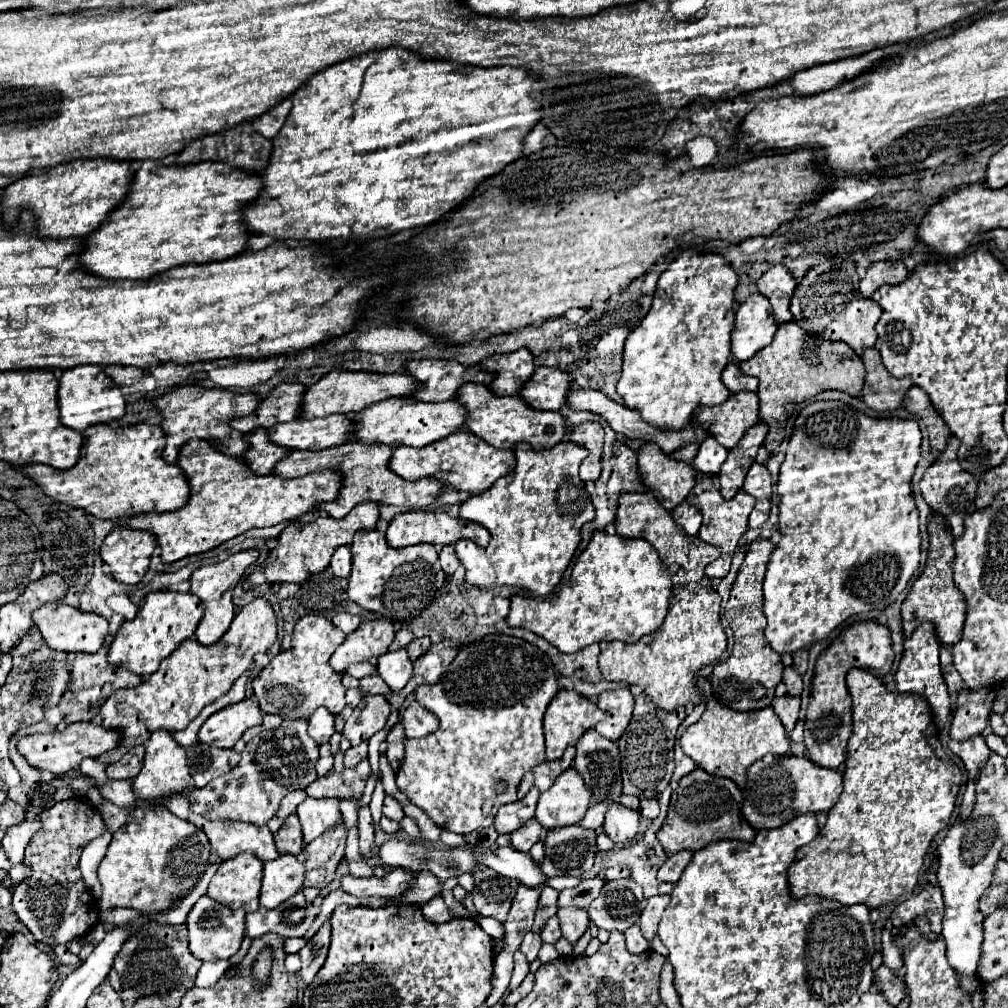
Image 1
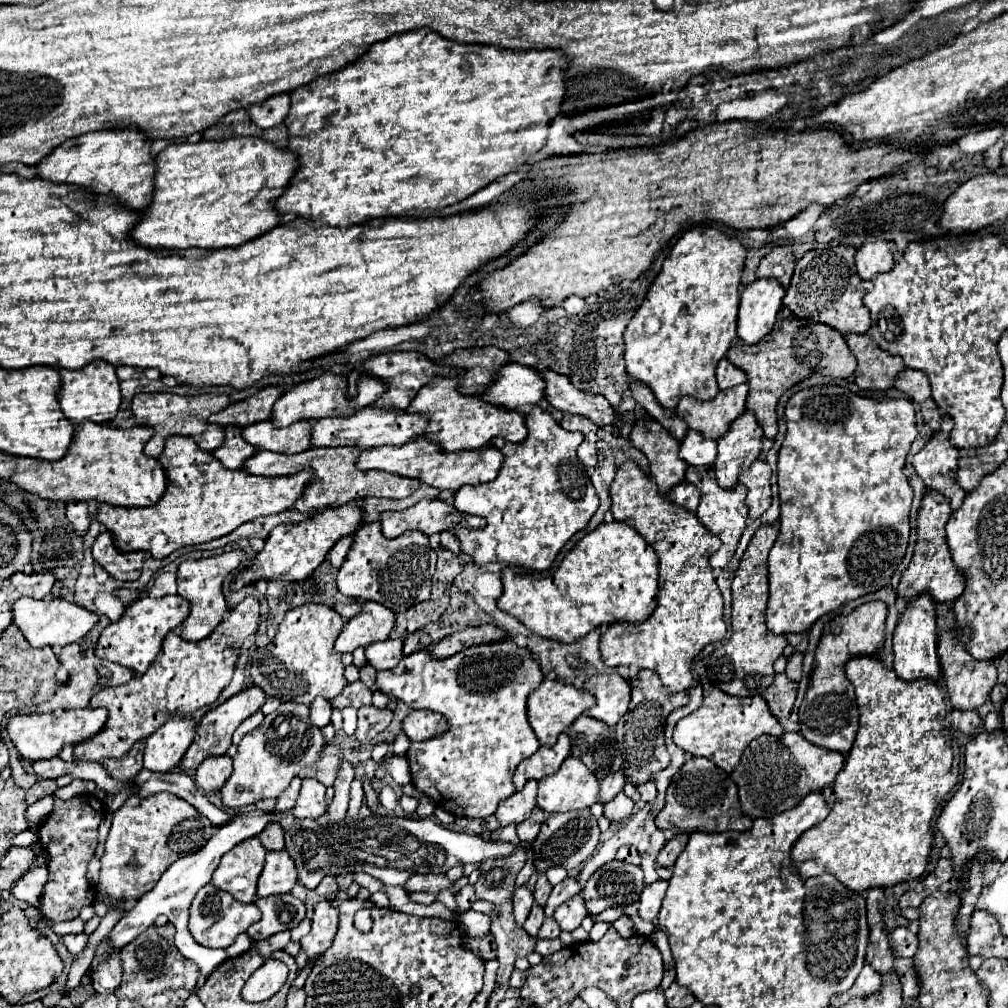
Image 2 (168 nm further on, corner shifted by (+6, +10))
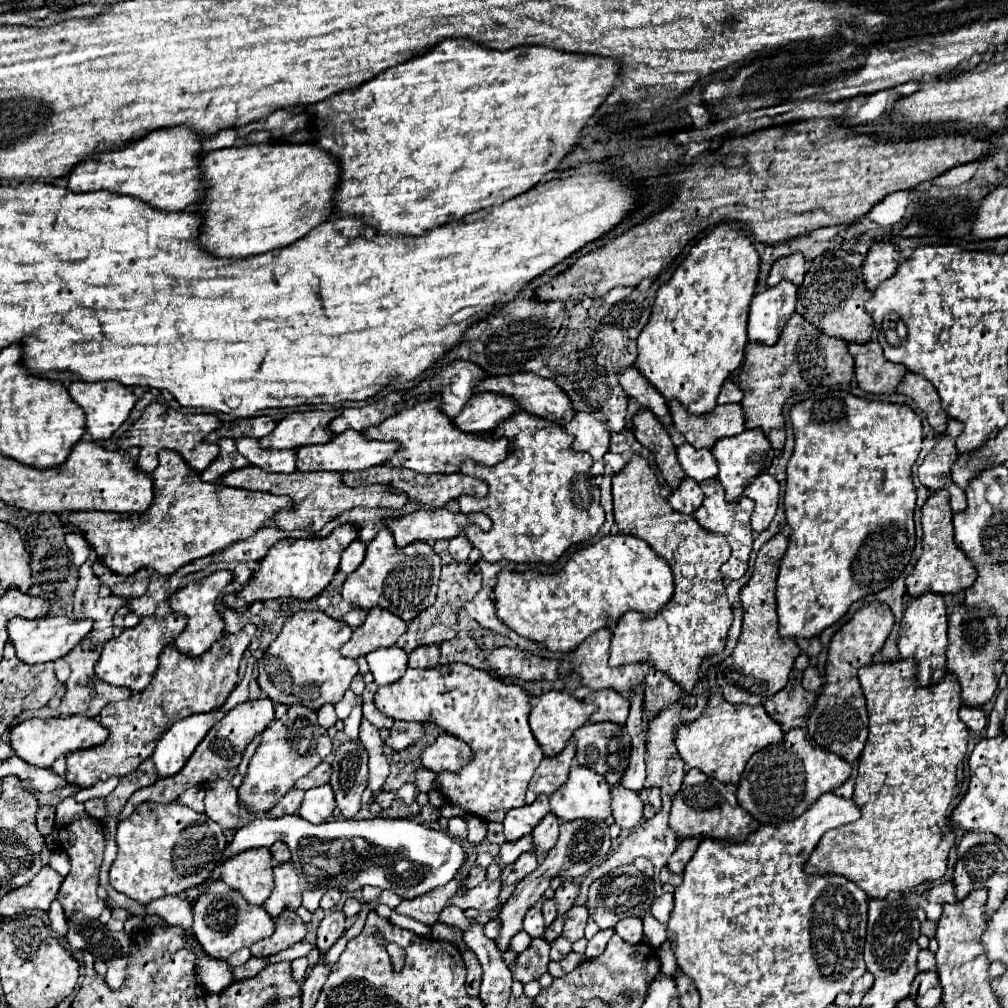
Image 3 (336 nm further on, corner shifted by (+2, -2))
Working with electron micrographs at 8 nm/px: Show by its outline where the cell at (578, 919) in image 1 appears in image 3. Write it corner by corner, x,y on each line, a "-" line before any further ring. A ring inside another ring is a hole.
573,906
563,918
565,918
563,936
565,936
569,942
581,940
581,938
583,938
585,924
587,924
587,920
589,920
589,912
587,912
587,908
585,908
585,906

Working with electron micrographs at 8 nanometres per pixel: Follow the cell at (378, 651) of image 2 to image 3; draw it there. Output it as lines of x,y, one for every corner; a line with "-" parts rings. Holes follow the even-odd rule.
399,646
379,648
367,654
369,670
375,676
375,684
393,684
399,680
407,670
407,654
405,650
399,650

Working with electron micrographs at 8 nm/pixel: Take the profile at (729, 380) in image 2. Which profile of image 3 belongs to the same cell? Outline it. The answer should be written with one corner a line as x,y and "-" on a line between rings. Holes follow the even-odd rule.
725,380
723,388
721,388
721,394
717,398
717,404
729,404
729,402
741,402
743,398
743,392
737,384
733,384
731,380

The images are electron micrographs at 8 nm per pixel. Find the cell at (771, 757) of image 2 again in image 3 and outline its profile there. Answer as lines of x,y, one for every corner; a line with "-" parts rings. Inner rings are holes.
793,728
781,744
767,746
749,758
737,786
737,798
759,824
779,826
799,818
821,794
833,792
847,782
849,776
849,762
829,750
813,746
801,728

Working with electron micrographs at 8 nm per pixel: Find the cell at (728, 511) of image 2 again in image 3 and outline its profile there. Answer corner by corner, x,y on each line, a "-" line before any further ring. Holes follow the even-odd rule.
717,478
705,480
699,486
705,492
705,500
703,500
701,508
695,512
695,520
707,532
723,534
727,538
727,542
731,546
731,558
721,566
721,574
727,580
737,580
737,578
741,578
745,574
747,560
749,560
749,554
751,554
751,548
753,548
753,530
751,530
751,524
749,524
749,516
753,512
753,502
747,496
739,496
733,502
727,502
725,496
723,496
723,486
719,484

